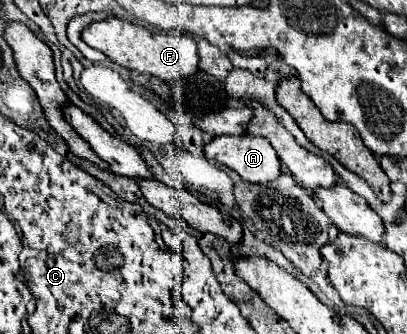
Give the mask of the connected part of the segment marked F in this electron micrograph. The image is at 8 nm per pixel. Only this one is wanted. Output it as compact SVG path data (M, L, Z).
M107 18L103 22L93 22L89 28L85 28L83 40L91 48L107 54L111 62L123 68L129 68L129 70L137 70L137 72L161 78L161 80L191 76L199 68L197 66L199 64L197 44L187 34L165 34L165 32L155 34L139 24L129 24L119 18Z

